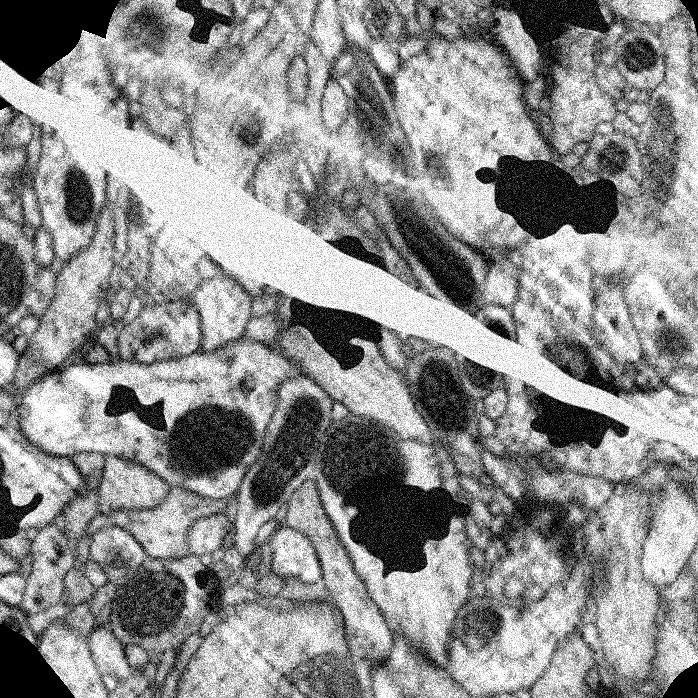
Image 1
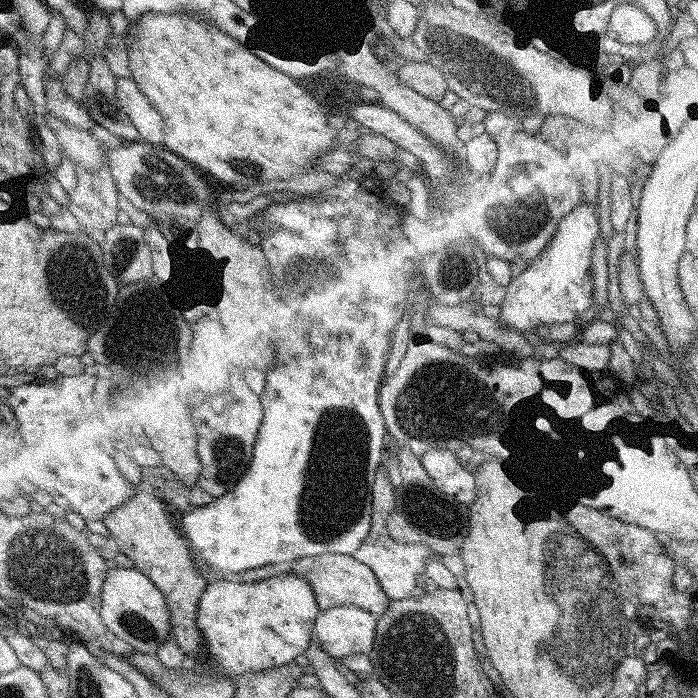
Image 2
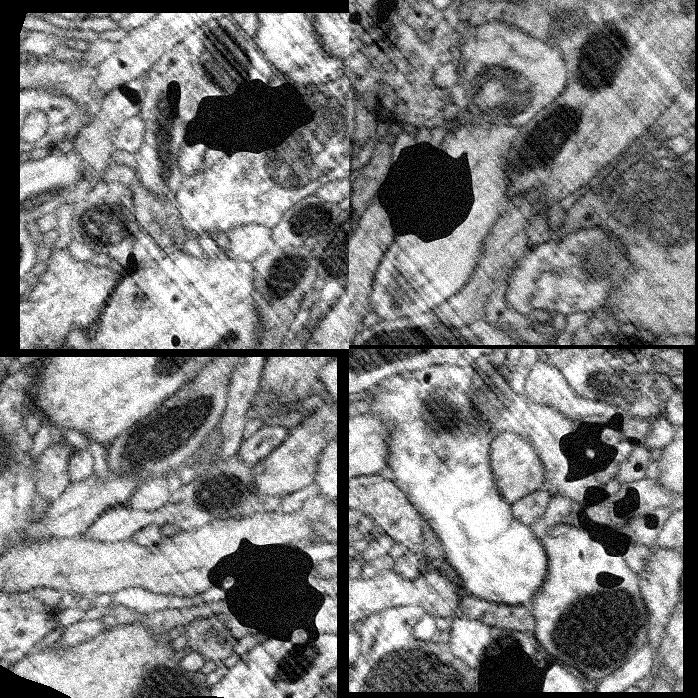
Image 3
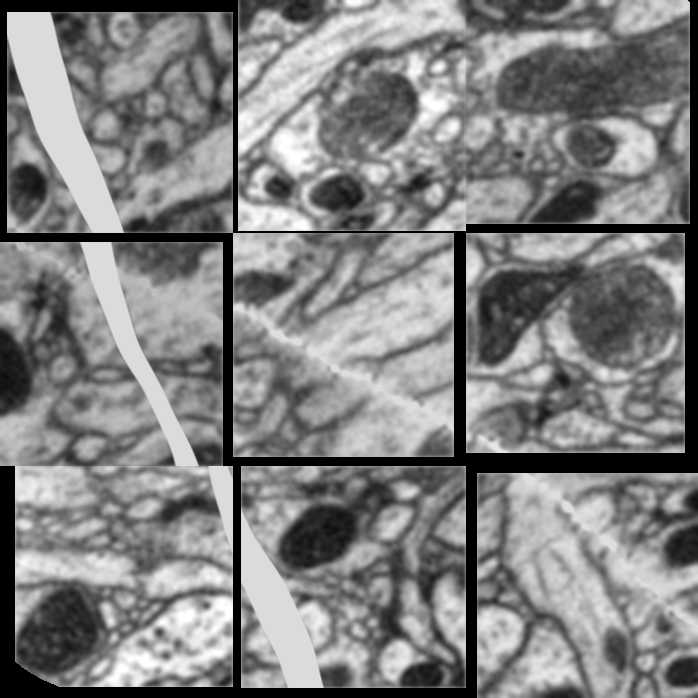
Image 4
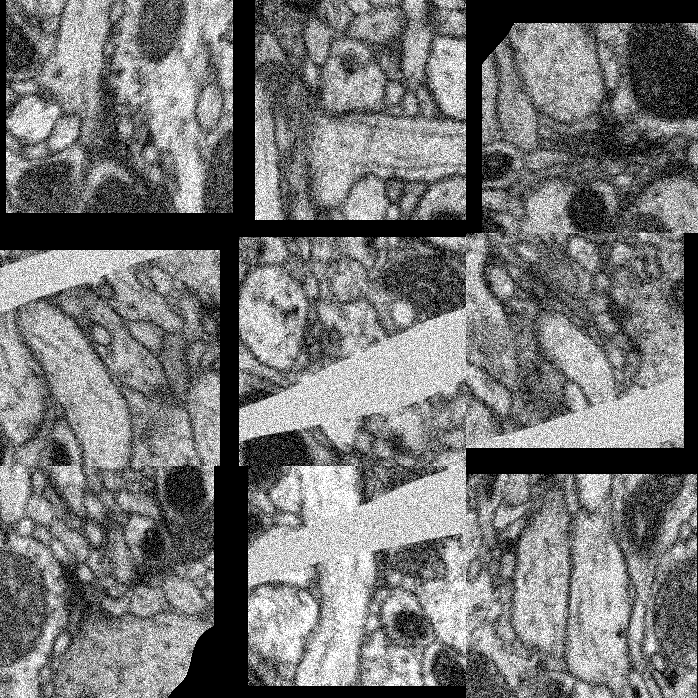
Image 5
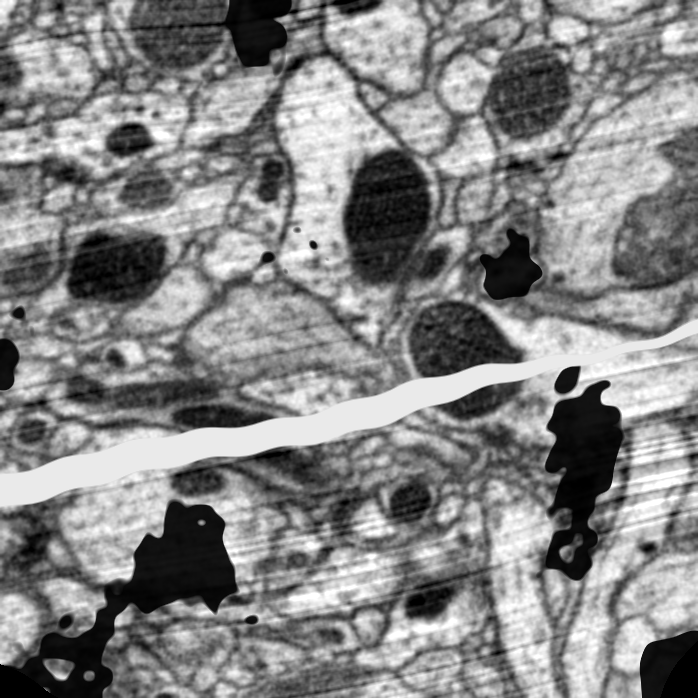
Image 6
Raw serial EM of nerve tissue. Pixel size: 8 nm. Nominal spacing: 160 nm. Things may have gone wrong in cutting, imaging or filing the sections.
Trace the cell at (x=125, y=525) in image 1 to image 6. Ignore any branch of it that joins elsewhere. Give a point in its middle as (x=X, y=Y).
(x=473, y=152)

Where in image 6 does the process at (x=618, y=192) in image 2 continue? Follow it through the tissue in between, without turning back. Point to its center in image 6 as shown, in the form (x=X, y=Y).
(x=553, y=586)

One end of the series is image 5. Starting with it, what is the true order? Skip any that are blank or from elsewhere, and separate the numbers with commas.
5, 4, 3, 1, 6, 2

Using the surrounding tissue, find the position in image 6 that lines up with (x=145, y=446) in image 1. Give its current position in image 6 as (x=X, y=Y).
(x=369, y=146)

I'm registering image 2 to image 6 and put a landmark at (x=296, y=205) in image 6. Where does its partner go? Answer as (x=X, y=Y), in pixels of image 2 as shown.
(x=254, y=456)

